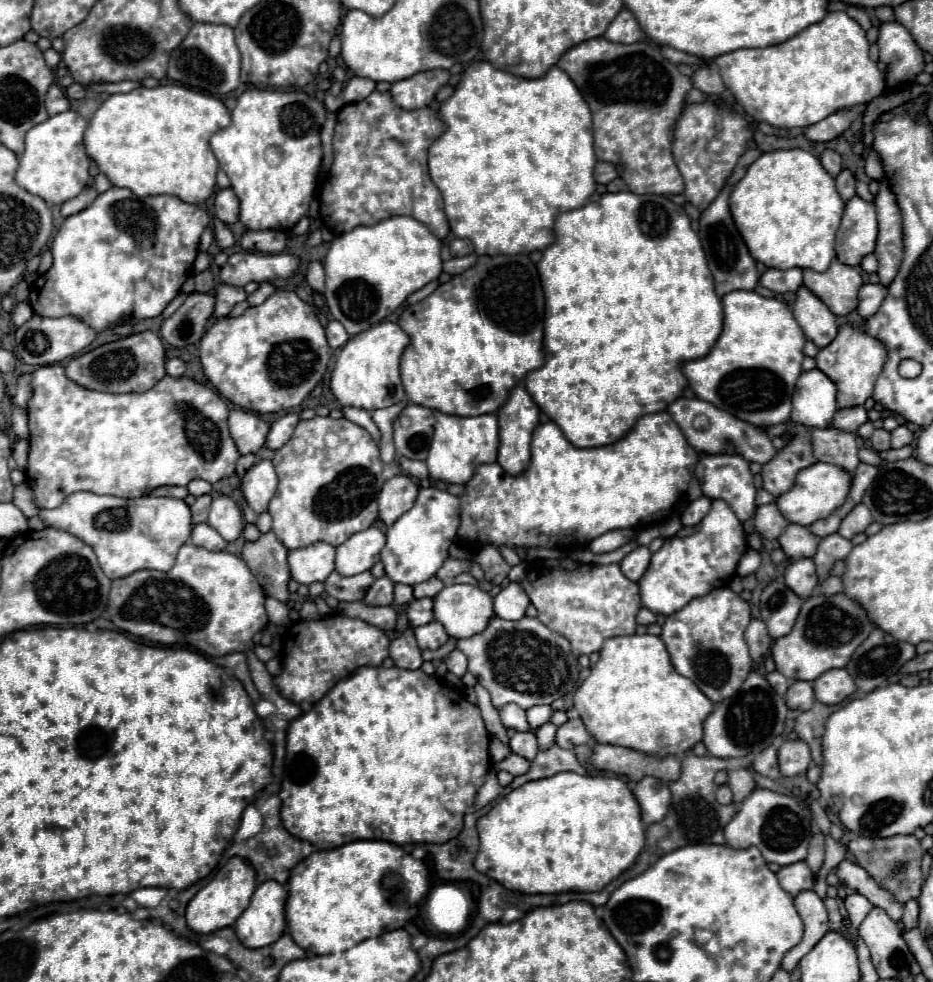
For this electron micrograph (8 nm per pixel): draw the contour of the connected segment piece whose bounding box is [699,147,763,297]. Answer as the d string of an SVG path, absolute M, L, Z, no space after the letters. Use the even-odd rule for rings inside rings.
M757 147L747 149L747 153L739 159L737 167L729 175L729 179L727 179L723 191L719 193L719 197L699 217L699 237L701 237L701 243L703 243L705 255L707 255L709 269L715 277L715 289L717 289L719 297L723 297L723 295L727 295L727 291L735 291L735 289L755 289L755 285L759 283L759 273L757 273L757 267L755 267L755 259L749 255L749 249L747 249L743 237L739 235L739 231L733 223L733 217L731 217L731 211L729 211L729 195L731 195L735 183L745 175L747 167L761 153L763 151L759 151Z

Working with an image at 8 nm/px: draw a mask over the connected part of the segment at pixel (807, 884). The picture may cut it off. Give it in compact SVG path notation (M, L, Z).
M803 861L781 867L777 877L781 887L791 895L797 895L799 891L805 891L805 889L813 889L813 873Z

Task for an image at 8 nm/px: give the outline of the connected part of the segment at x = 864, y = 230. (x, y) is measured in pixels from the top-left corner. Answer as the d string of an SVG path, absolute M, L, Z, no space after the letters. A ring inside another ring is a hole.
M855 195L853 199L847 201L845 215L843 215L841 227L837 231L837 245L835 245L837 259L841 263L847 263L847 265L859 265L865 255L873 253L875 239L877 239L877 213L875 213L875 205L873 205L873 201L865 201L859 195Z

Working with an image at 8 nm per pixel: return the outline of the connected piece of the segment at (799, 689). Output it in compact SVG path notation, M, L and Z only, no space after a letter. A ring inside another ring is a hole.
M793 681L789 691L785 693L785 701L789 709L799 709L807 711L813 707L813 685L809 681Z

